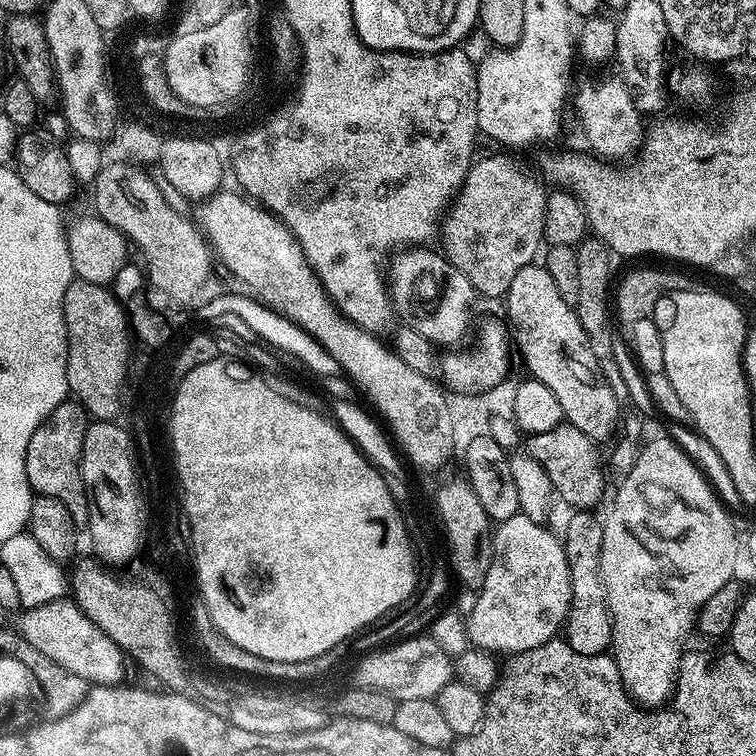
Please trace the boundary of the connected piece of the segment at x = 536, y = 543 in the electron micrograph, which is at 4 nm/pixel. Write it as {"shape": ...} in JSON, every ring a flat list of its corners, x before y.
{"shape":[[524,513,503,520,495,527,490,571,477,591,477,598,466,618,468,632,475,647,496,654,519,654,555,639,561,631,572,601,569,560,565,554,563,541,546,527,548,526,541,521,534,520]]}

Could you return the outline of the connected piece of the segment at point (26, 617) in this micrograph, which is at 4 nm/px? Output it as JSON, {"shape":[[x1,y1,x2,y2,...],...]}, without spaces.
{"shape":[[71,598,54,600,49,604,30,608,19,613,19,635,34,646,46,658,58,662,70,674,78,674,91,685,117,684,121,681,120,671,126,665,126,657,120,647,109,636,102,634,86,614,82,614,76,601]]}

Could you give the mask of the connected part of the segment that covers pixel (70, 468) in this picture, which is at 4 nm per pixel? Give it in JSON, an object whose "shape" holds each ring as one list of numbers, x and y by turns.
{"shape":[[78,402,59,404,34,430,34,438,30,438,30,446,26,446,26,478,30,482,33,493,50,498,58,498,70,510,70,518,74,518,77,529,88,527,88,492,82,482,80,459,82,458,82,442,86,438,86,430,90,423,87,410]]}

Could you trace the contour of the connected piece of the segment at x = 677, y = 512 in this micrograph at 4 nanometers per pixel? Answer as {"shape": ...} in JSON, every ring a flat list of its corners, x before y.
{"shape":[[667,435,660,436,657,440,652,440,648,445,641,447,636,455,636,460,629,472,623,475,620,489,616,492,616,501,612,504,612,513,604,520,604,533,602,534,602,576,606,586,606,598,608,599,608,609,612,615,612,647,616,663,620,665,620,671,624,673,624,683,631,695,635,697,641,705,660,706,671,697,675,687,676,678,680,674,680,662,684,658,688,635,694,632,694,625,697,623,700,609,718,590,722,590,726,585,733,583,736,572,736,563,742,560,742,540,736,537,736,528,732,525,729,509,720,503,720,497,712,491,703,472,696,467,695,462,689,458,676,445,675,440]]}

